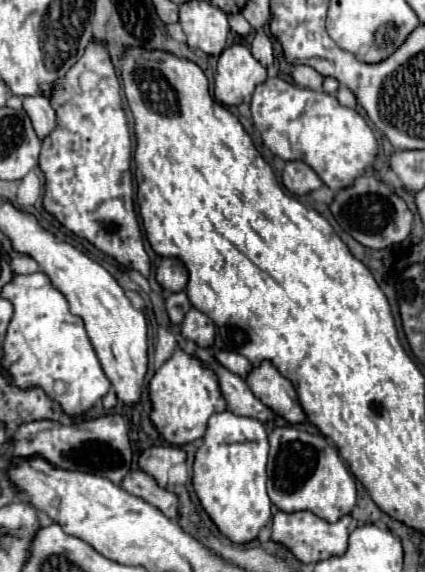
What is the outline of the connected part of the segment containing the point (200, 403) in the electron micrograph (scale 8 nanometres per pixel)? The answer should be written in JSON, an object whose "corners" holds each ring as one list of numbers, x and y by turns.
{"corners":[[176,349,172,357,154,373,148,383,148,397,152,405,152,425,164,437,164,441,178,447,200,439,206,431,210,415,216,411,226,411,226,401,220,393,216,373,182,349]]}

